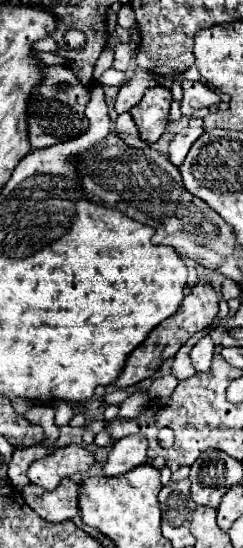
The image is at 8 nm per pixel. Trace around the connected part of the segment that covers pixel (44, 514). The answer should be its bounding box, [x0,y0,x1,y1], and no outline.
[22,478,78,524]

